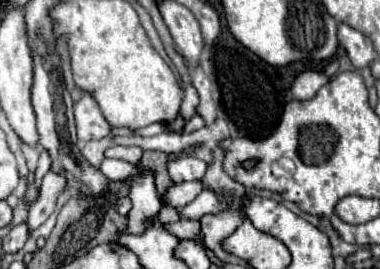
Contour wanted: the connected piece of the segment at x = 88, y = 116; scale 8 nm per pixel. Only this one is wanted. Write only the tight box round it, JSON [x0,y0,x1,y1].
[75,95,111,141]

